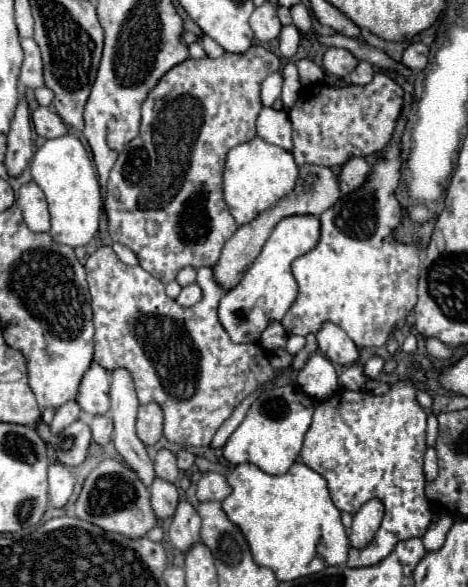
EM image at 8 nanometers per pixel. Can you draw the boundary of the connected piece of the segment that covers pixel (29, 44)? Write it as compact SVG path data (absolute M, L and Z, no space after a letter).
M21 39L21 47L25 57L23 57L19 81L29 89L43 87L43 61L37 43L33 39Z

